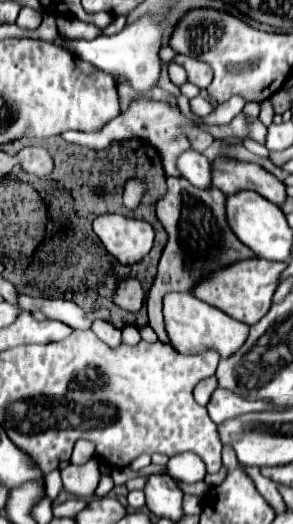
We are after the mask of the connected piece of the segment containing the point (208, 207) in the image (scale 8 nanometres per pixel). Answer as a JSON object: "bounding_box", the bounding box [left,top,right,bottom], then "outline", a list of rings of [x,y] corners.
{"bounding_box":[147,178,253,342],"outline":[[[167,178],[167,192],[159,200],[159,222],[169,234],[167,246],[159,260],[155,280],[147,296],[149,326],[157,332],[161,342],[169,342],[163,328],[161,298],[167,292],[189,292],[203,274],[229,266],[231,262],[251,258],[253,252],[237,240],[225,222],[225,194],[211,186],[209,190],[197,190],[185,178]]]}

